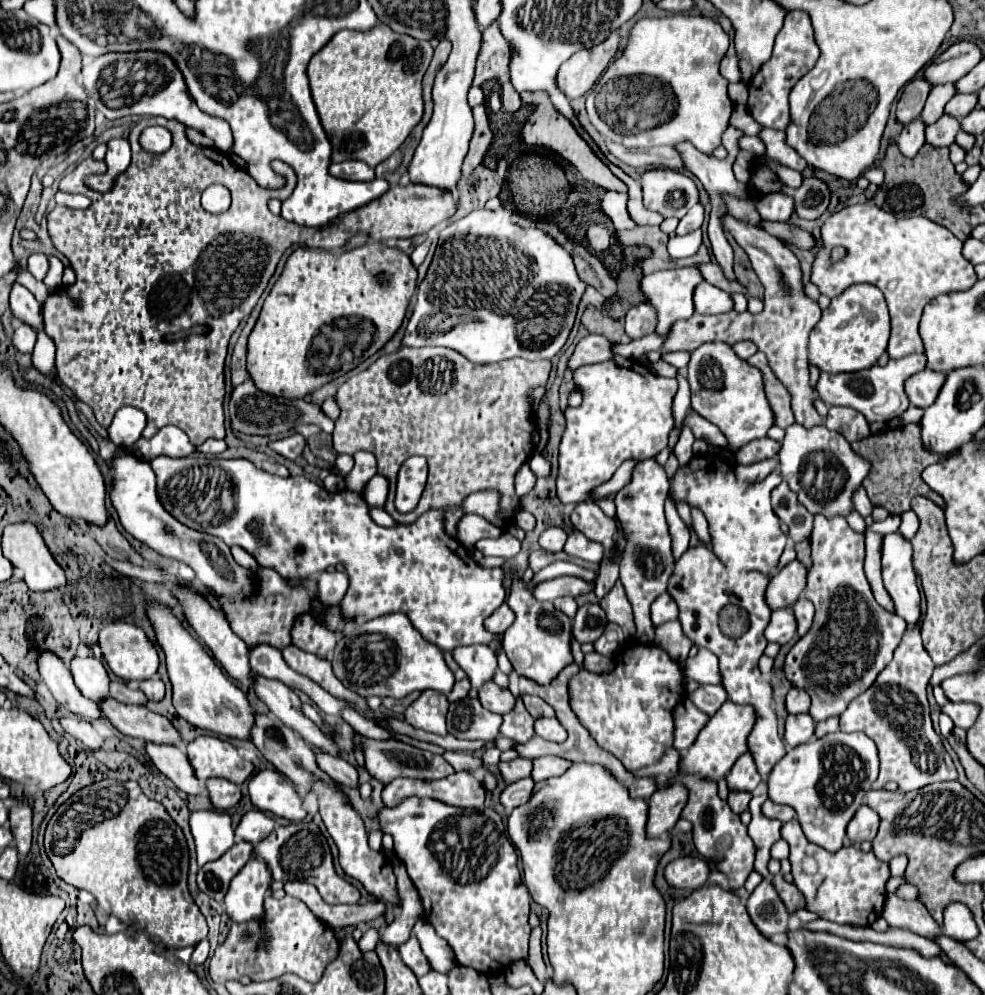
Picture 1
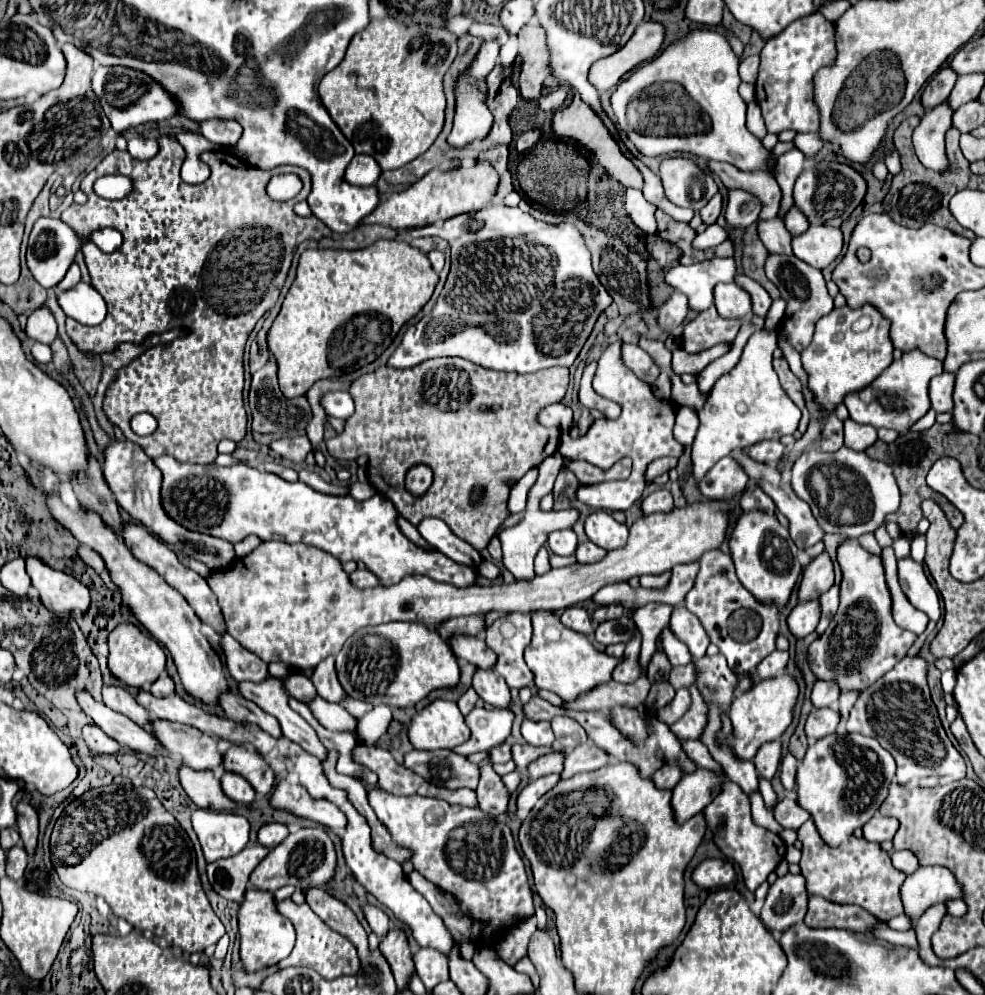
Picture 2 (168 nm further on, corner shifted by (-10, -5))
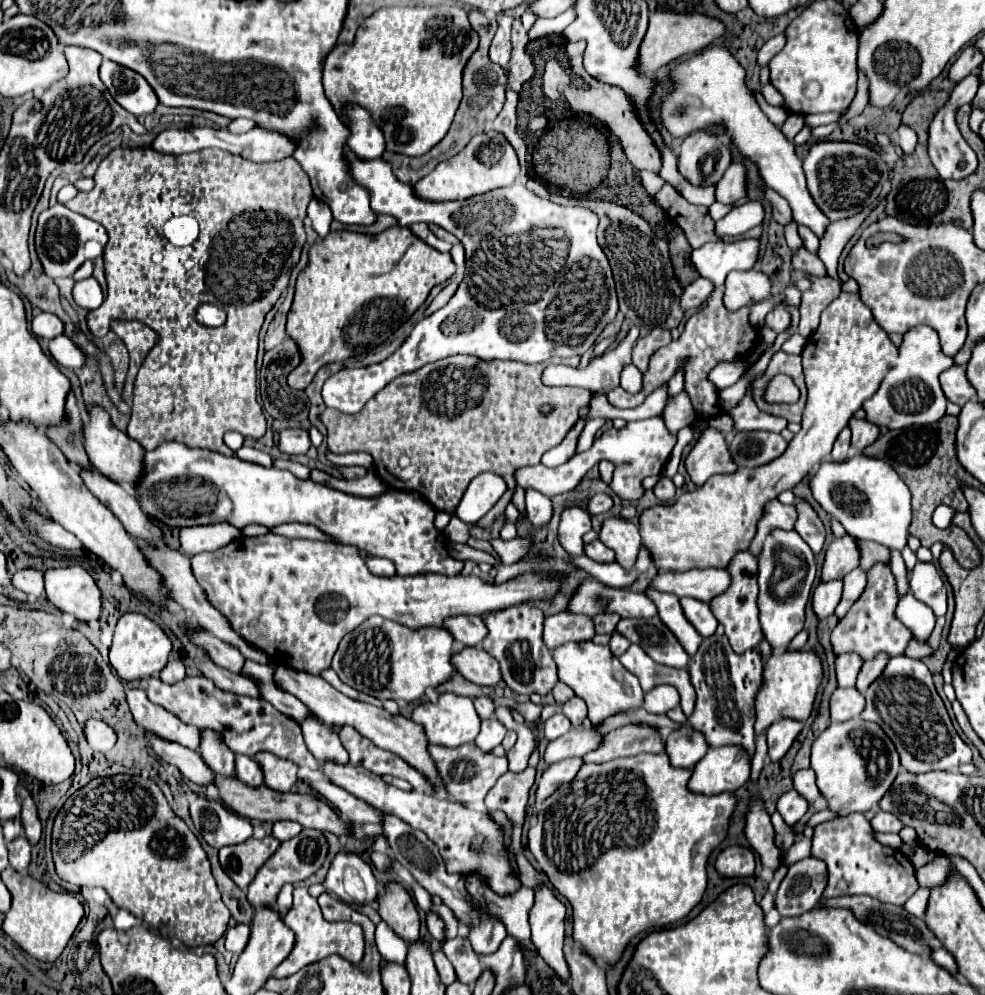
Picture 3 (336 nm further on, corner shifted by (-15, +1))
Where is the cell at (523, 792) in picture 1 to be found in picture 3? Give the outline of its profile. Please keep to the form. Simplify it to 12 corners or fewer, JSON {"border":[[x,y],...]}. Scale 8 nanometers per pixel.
{"border":[[564,759],[550,765],[536,789],[536,803],[570,783],[582,759]]}

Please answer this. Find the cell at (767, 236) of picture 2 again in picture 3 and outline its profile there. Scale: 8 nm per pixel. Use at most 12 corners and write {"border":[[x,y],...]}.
{"border":[[806,247],[792,253],[792,267],[826,275],[824,265]]}

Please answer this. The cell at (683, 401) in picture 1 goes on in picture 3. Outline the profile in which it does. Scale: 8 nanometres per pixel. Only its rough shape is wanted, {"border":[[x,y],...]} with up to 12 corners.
{"border":[[724,569],[658,573],[646,589],[710,601],[726,591]]}

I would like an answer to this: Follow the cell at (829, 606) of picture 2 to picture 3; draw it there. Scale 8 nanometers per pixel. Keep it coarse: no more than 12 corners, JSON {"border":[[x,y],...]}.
{"border":[[866,571],[844,577],[842,599],[834,611],[840,619],[866,587]]}

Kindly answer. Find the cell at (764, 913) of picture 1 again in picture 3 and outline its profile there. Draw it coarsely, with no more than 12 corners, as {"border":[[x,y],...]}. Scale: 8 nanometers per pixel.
{"border":[[808,857],[788,867],[776,911],[798,917],[816,907],[826,865]]}

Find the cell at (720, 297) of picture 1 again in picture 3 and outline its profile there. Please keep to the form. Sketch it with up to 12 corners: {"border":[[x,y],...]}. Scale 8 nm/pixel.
{"border":[[758,271],[726,277],[724,307],[738,311],[770,297],[770,279]]}

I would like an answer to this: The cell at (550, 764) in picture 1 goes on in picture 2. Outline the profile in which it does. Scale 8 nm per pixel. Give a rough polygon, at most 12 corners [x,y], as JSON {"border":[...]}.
{"border":[[591,741],[567,753],[561,779],[597,771],[609,755]]}

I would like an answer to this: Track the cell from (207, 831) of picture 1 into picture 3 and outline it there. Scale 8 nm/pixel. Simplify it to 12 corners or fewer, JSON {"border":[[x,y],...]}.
{"border":[[198,797],[190,815],[214,849],[252,837],[250,821]]}

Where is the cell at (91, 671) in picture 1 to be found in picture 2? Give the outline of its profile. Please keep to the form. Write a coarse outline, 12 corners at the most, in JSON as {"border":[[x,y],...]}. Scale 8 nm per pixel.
{"border":[[119,685],[103,687],[109,709],[127,715],[141,727],[151,727],[153,717]]}

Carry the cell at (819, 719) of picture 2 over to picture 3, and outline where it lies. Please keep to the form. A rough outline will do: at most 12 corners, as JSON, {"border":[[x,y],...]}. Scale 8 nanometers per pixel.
{"border":[[854,687],[836,689],[830,697],[830,721],[856,719],[864,695]]}

